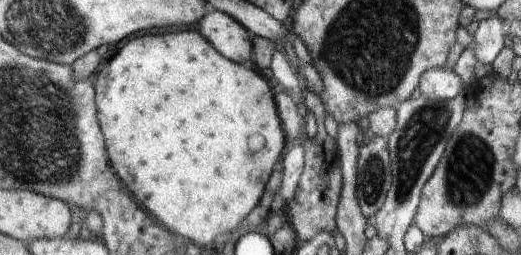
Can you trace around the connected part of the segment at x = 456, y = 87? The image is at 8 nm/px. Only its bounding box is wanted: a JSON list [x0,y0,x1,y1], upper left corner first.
[420,67,463,99]

